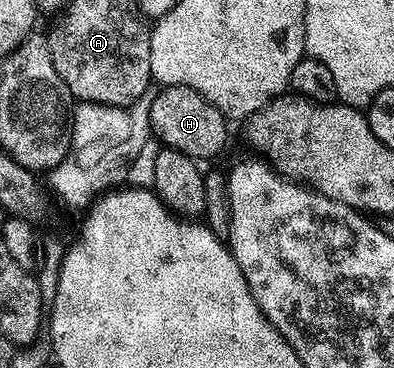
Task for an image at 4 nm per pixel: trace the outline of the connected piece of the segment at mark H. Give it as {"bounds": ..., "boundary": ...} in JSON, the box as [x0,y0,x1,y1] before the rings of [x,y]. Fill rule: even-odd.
{"bounds":[147,86,225,160],"boundary":[[[166,86],[158,89],[149,106],[147,122],[162,147],[178,150],[195,160],[213,158],[225,146],[225,115],[220,114],[202,94],[190,86]]]}

